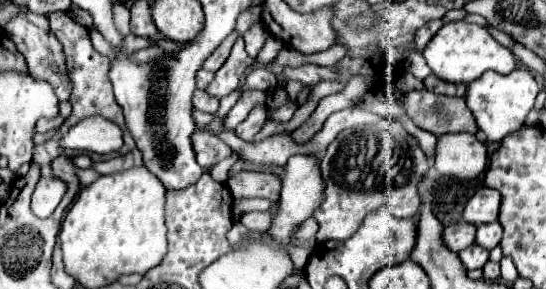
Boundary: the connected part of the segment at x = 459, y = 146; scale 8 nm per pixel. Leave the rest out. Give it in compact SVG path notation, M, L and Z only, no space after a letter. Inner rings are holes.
M445 134L437 142L435 168L441 176L453 176L461 180L477 178L487 166L487 146L475 136Z

